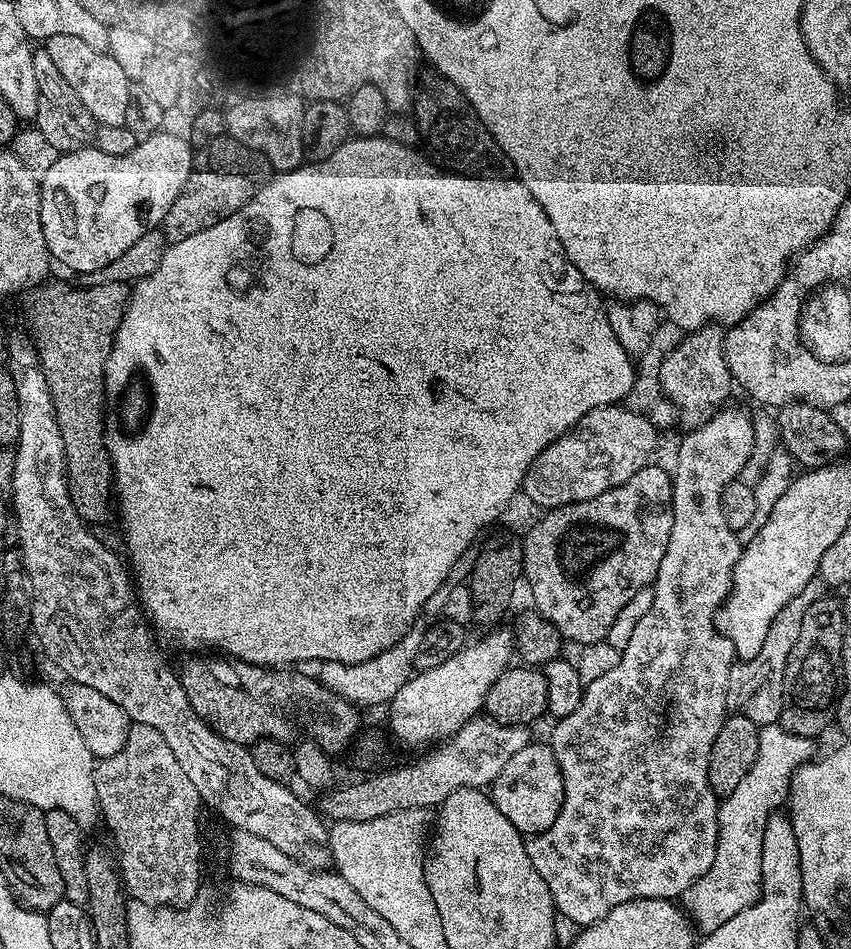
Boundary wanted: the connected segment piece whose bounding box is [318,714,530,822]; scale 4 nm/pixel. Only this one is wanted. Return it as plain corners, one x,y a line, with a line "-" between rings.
486,714
478,715
465,722
447,742
427,751
430,753
413,764
404,764
389,772
377,771
365,775
368,777
357,784
348,784
345,788
336,786
325,791
318,803
319,811
332,822
366,822
395,812
435,809
446,798
450,798
454,790
484,790
492,785
498,774
502,774
506,762
510,762
518,750
530,743
528,732
529,729
523,724
500,724

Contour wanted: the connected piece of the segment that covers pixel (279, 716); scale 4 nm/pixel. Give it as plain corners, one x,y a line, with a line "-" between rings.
192,654
181,668
178,668
180,685
186,690
186,698
190,698
190,706
202,722
206,722
219,736
235,744
251,746
257,740
287,741
292,728
301,728
303,735
313,740
319,748
329,754
337,754
349,747
350,741
361,731
360,716
357,705
337,696
331,688
319,679
311,680
303,677
295,670
281,670
279,667
266,668
259,664
247,664
244,660
216,658
207,660
207,655

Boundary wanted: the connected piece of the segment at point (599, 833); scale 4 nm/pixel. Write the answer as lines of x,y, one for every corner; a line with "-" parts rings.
725,406
713,414
710,422
683,433
680,445
676,448
676,469
671,469
672,478
672,525
670,526
670,542
666,542
666,554
662,554
662,566
658,566
658,574
651,585
654,602
650,602
650,611
644,615
634,629
630,642
622,649
618,666
602,674
602,678
594,678
584,689
580,705
572,714
557,719
552,725
552,740
550,747
558,762
558,770
562,770
562,786
564,801
558,810
558,818
554,818
554,826
550,826
539,836
533,836
527,841
530,862
534,862
534,870
542,874
546,886
552,895
552,903
559,915
574,918
582,926
587,926
606,918
614,906
622,906
622,902
641,900
642,898
658,898
659,900
675,901
683,897
684,892
710,866
714,866
714,854
718,846
718,830
720,829
720,800
710,786
708,771
710,770
710,746
714,746
714,738
718,738
718,730
722,730
726,717
729,715
728,679
734,663
734,653
730,638
723,636
716,628
716,612
728,599
732,588
734,566
740,557
742,540
739,540
737,529
726,522
726,514
722,510
722,494
724,487
737,479
749,462
754,446
754,426
752,416
740,408

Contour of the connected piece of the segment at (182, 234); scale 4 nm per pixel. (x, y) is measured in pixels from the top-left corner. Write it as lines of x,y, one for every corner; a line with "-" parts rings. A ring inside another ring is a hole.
193,171
186,186
182,186
182,194
174,198
174,206
166,210
162,229
168,242
190,238
190,234
198,234
198,230
206,230
214,226
214,222
222,222
222,218
230,218
230,214
242,210
242,206
250,202
254,191
254,182
250,178
229,172
207,171

